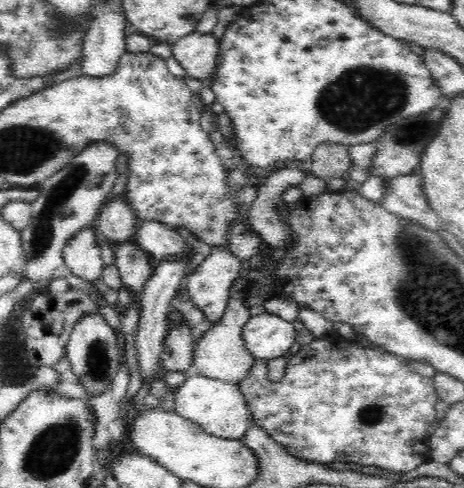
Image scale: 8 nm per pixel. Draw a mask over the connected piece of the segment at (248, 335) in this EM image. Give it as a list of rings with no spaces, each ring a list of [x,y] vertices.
[[[272,313],[250,315],[242,329],[246,348],[256,359],[284,356],[295,342],[297,331],[290,323]]]

